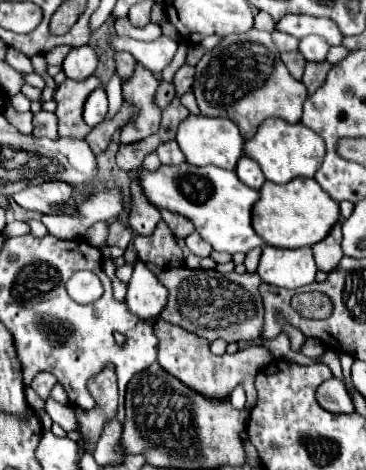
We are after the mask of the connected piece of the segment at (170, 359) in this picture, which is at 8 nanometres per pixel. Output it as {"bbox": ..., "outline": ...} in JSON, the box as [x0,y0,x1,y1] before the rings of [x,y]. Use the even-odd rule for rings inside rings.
{"bbox":[154,320,274,410],"outline":[[[158,320],[154,324],[154,334],[158,334],[158,340],[160,340],[158,364],[168,374],[178,378],[182,384],[190,386],[190,390],[196,390],[204,398],[220,398],[220,400],[228,398],[232,394],[232,390],[242,384],[244,390],[246,390],[246,409],[251,410],[254,407],[254,398],[256,398],[254,378],[256,378],[258,370],[264,368],[266,364],[270,364],[270,360],[274,358],[270,350],[266,350],[264,346],[252,344],[244,350],[238,350],[236,354],[214,356],[210,352],[210,344],[204,338],[198,338],[196,334],[182,330],[180,326],[174,326],[166,320]],[[214,394],[226,394],[226,396],[214,396]]]}

